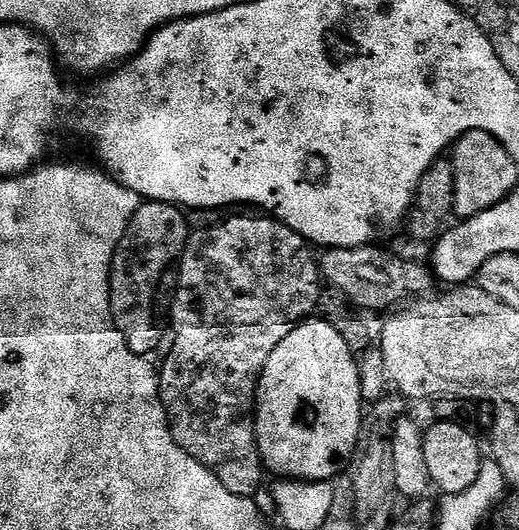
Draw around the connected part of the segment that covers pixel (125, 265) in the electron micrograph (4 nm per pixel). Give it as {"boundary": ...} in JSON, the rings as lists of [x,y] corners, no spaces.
{"boundary":[[[144,200],[132,214],[126,230],[122,232],[122,240],[118,240],[108,273],[108,303],[112,309],[112,325],[128,343],[129,350],[136,354],[147,355],[156,338],[151,306],[156,281],[159,280],[160,273],[183,254],[189,237],[188,219],[181,207],[173,206],[171,202]]]}

